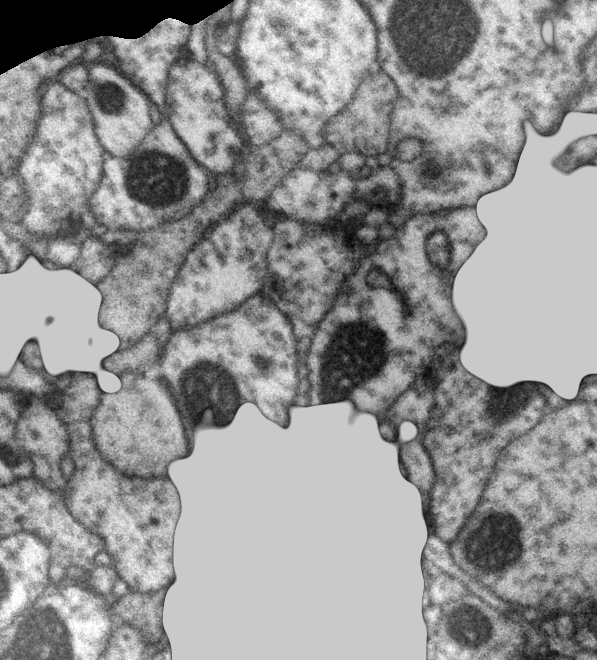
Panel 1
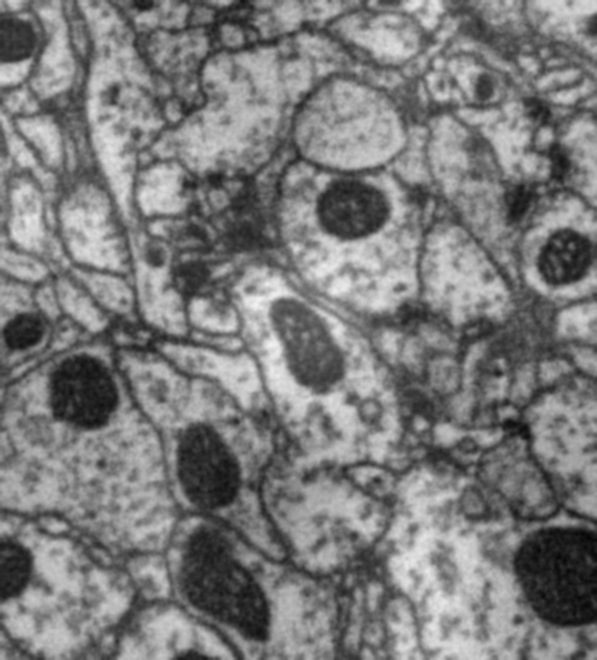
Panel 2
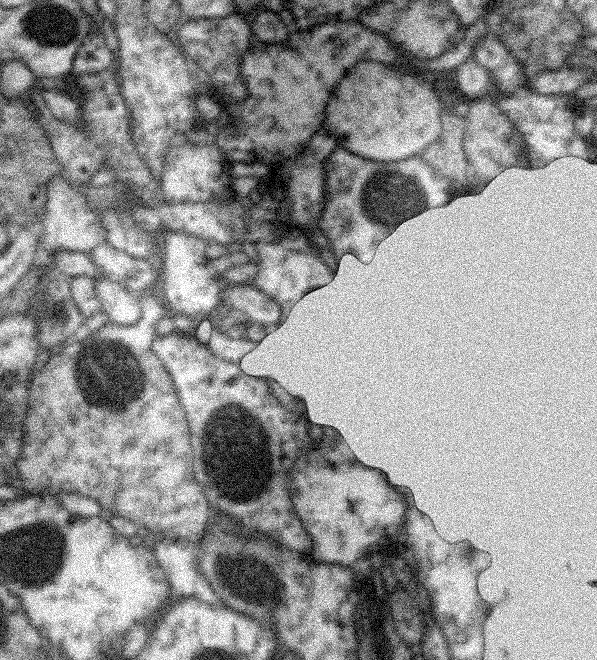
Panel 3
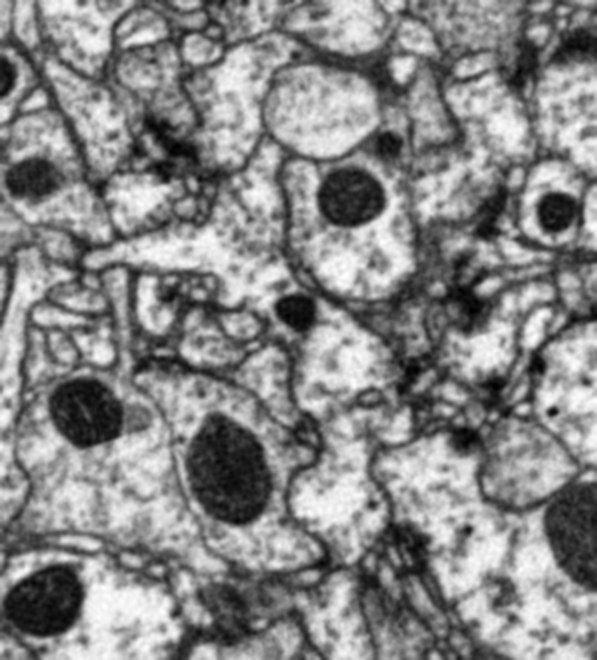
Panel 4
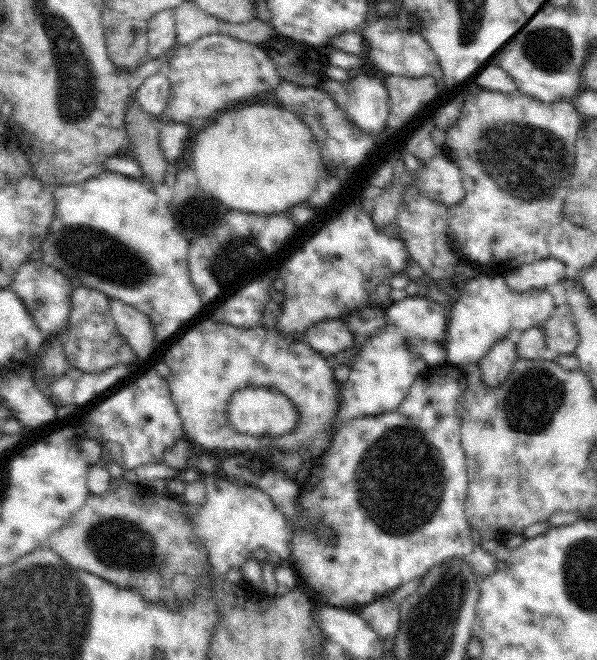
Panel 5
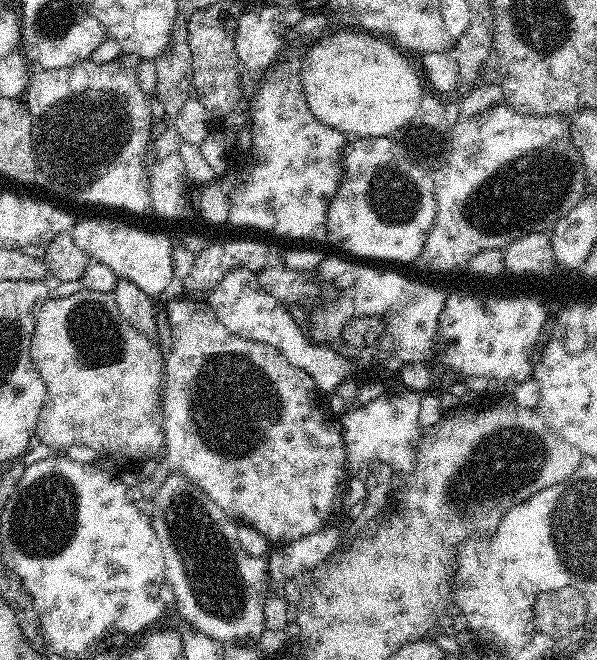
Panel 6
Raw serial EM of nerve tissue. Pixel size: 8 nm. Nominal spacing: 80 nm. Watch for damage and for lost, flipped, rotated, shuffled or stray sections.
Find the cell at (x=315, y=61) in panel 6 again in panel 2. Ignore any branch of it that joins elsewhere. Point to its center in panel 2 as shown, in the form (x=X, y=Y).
(x=346, y=125)

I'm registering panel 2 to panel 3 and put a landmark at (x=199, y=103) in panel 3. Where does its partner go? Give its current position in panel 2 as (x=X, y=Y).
(x=166, y=114)

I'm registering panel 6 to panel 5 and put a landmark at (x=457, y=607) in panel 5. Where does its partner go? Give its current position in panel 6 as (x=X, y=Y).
(x=181, y=543)

